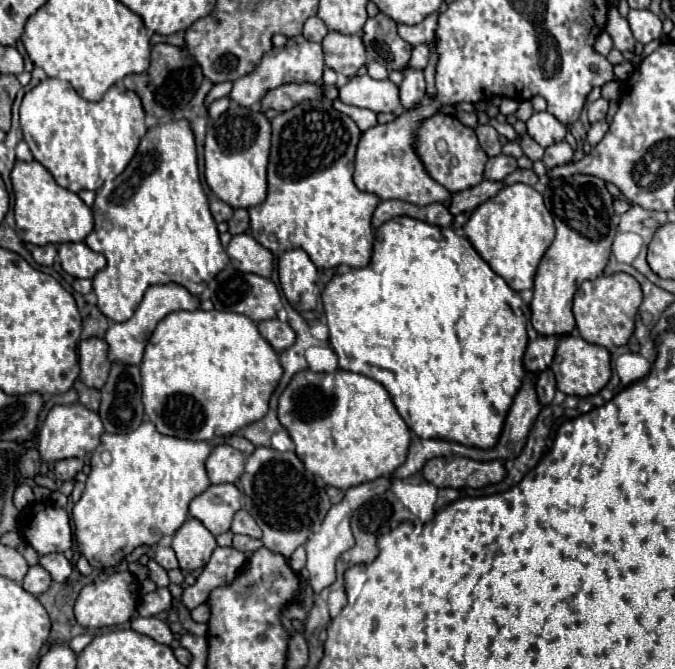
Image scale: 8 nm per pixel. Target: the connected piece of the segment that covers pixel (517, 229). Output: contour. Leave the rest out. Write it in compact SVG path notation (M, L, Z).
M527 184L503 186L493 198L473 210L463 232L493 272L497 272L517 292L533 288L539 260L555 238L552 213L545 208L543 196Z

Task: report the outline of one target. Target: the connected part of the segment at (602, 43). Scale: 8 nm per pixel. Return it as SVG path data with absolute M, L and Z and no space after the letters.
M602 31L596 38L594 49L603 56L607 56L614 48L613 41L607 32Z

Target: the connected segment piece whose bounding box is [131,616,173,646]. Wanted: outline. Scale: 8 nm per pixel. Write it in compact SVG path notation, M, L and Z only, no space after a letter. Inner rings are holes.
M137 616L137 618L131 620L131 628L145 634L145 636L149 636L149 638L153 638L153 640L157 640L157 642L161 642L161 644L167 644L167 646L173 640L171 628L167 626L167 622L163 622L159 618L141 618L141 616Z

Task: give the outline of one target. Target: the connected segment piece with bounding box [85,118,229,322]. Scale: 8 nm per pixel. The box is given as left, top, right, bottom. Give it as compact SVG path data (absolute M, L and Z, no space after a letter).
M185 118L157 124L147 130L127 168L111 184L97 190L93 218L95 228L85 242L91 250L101 252L107 258L107 266L93 278L93 292L99 310L113 322L129 320L149 286L175 282L195 296L201 296L209 280L229 264L229 256L221 246L217 224L209 212L209 202L199 180L195 136Z

